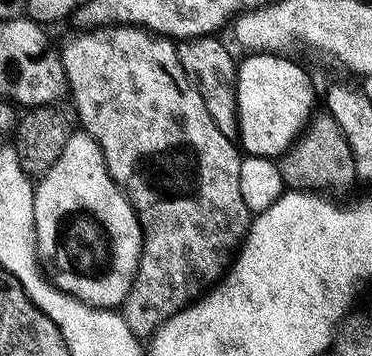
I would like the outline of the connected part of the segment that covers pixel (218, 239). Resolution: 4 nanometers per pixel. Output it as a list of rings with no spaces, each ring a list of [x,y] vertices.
[[[96,26],[82,28],[77,32],[79,34],[72,35],[63,46],[60,46],[62,67],[66,73],[66,89],[69,97],[71,99],[74,97],[72,110],[76,115],[77,125],[85,133],[90,134],[92,140],[96,140],[112,180],[125,192],[126,198],[136,212],[138,223],[142,226],[142,259],[138,265],[138,275],[134,278],[132,288],[122,302],[120,313],[124,324],[128,324],[128,328],[135,336],[143,336],[142,334],[153,336],[173,314],[180,312],[190,303],[198,301],[225,275],[242,243],[246,241],[246,233],[250,231],[252,212],[248,204],[244,204],[244,196],[240,192],[240,164],[243,155],[232,139],[224,136],[220,128],[216,128],[212,116],[208,116],[208,108],[204,108],[204,100],[200,100],[200,92],[196,92],[184,68],[180,68],[178,49],[171,39],[164,38],[161,34],[153,34],[152,31],[144,30],[141,26]]]

